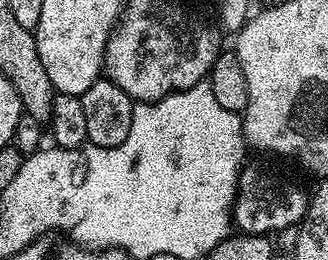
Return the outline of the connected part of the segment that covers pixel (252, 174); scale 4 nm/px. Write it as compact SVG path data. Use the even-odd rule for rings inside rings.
M252 163L241 166L240 179L236 183L236 200L232 202L232 221L237 232L245 235L267 235L272 231L295 228L308 211L310 195L306 190L271 175L264 167Z

